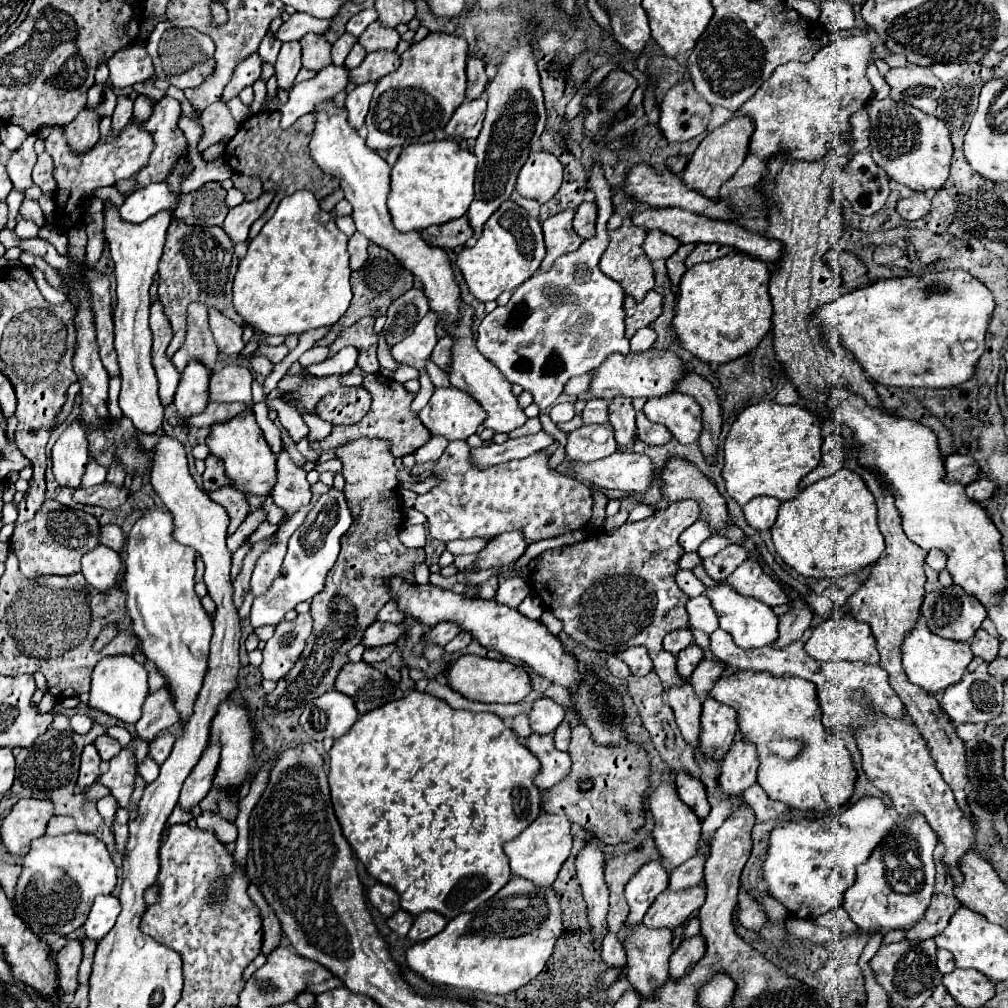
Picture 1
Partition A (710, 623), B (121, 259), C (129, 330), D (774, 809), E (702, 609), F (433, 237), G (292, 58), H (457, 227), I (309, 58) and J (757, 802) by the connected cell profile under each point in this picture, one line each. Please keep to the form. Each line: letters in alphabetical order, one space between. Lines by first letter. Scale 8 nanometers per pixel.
A E
B C
D J
F H
G
I

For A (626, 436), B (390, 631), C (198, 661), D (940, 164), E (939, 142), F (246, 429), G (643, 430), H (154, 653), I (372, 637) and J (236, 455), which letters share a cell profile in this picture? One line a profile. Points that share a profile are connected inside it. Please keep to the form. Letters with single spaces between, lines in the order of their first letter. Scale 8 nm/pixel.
A
B I
C H
D E
F J
G

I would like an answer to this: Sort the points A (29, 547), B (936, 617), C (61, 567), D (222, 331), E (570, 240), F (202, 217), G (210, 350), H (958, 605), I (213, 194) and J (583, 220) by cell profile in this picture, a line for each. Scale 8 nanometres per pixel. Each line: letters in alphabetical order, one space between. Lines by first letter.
A C
B H
D
E
F I
G
J

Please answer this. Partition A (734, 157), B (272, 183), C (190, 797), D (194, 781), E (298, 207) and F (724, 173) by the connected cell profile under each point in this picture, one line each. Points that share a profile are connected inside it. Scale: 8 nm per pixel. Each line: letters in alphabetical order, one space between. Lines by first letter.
A F
B
C D
E

